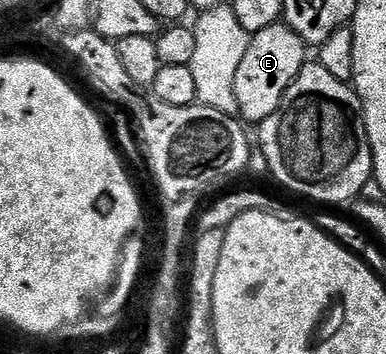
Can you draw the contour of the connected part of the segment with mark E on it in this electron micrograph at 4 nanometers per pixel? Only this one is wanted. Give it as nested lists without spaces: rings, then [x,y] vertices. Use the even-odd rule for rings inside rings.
[[[287,24],[262,28],[262,32],[252,35],[250,48],[246,48],[246,57],[238,68],[238,76],[234,76],[234,96],[238,100],[239,117],[245,123],[265,122],[280,107],[282,96],[305,64],[304,50],[306,43]]]

